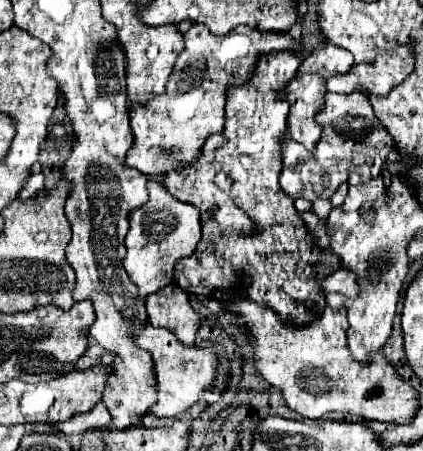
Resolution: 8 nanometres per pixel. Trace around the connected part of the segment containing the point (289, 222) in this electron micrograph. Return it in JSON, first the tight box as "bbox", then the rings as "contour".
{"bbox":[161,50,341,324],"contour":[[[291,50],[261,56],[255,76],[245,86],[231,86],[227,90],[225,130],[221,134],[209,136],[197,164],[165,174],[161,184],[169,188],[175,198],[197,206],[201,212],[203,238],[193,256],[179,260],[175,266],[175,282],[181,290],[199,296],[211,296],[215,290],[235,286],[239,278],[245,276],[251,280],[251,284],[247,290],[241,290],[243,298],[273,308],[281,320],[307,324],[315,316],[315,292],[319,292],[321,280],[327,274],[333,274],[341,260],[331,252],[331,248],[319,248],[315,244],[301,214],[293,206],[295,200],[279,186],[281,138],[287,132],[289,114],[289,102],[283,98],[289,80],[297,74],[297,68],[299,56],[295,56]]]}

